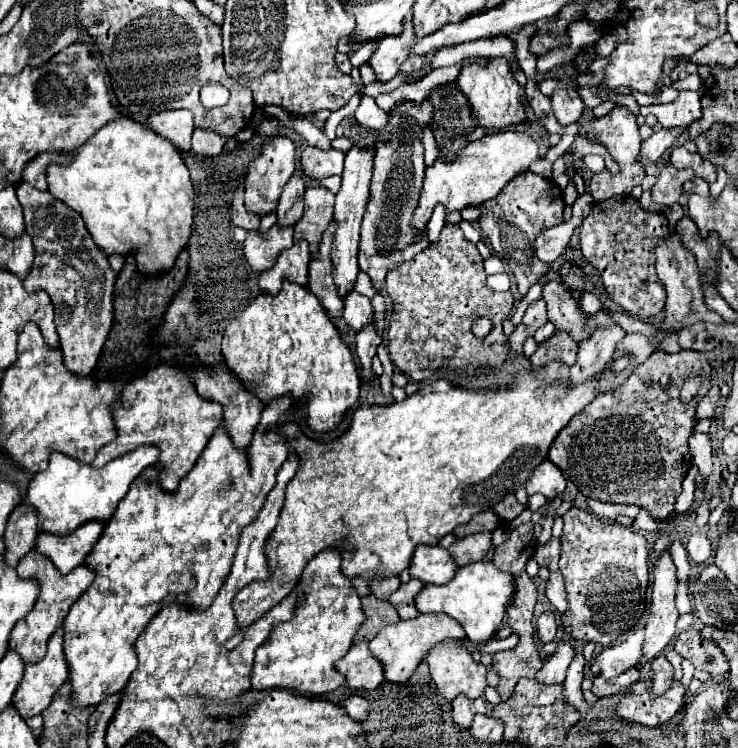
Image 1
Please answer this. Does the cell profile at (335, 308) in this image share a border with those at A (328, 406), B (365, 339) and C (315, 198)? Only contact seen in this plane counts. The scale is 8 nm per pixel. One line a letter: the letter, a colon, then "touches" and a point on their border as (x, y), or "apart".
A: touches (315, 295)
B: apart
C: touches (321, 239)

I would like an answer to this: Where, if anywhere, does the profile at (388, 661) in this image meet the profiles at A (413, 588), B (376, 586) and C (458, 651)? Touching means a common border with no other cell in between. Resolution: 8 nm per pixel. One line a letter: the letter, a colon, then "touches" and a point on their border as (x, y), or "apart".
A: touches (409, 618)
B: apart
C: touches (442, 641)

